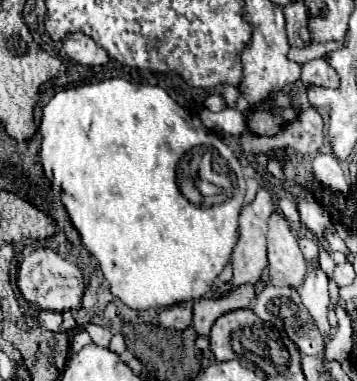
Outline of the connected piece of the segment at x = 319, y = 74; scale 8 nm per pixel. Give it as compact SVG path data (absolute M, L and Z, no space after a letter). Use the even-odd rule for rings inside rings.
M320 57L320 59L312 59L306 65L302 65L302 83L336 89L336 85L340 85L340 77L332 69L332 65L324 57Z

